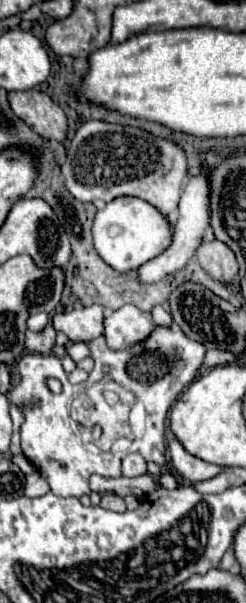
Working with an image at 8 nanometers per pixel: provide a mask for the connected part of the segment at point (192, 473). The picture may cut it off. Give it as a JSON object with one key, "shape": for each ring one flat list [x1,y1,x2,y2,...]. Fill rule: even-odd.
{"shape":[[176,437,170,439,168,443,168,449,170,449,170,459,172,459,172,465,174,469,190,483,200,483,200,481,206,481,206,479,212,479,220,473,220,467,218,465,212,465,212,463,206,463,194,455,190,455]]}

